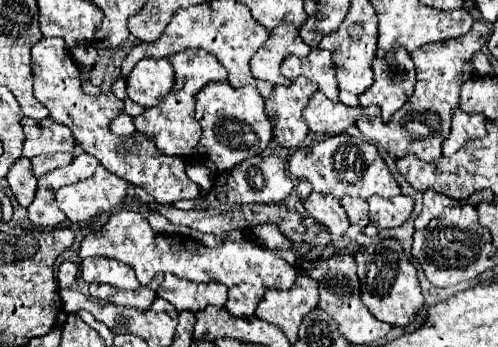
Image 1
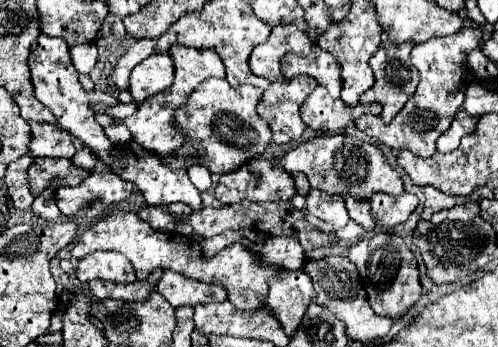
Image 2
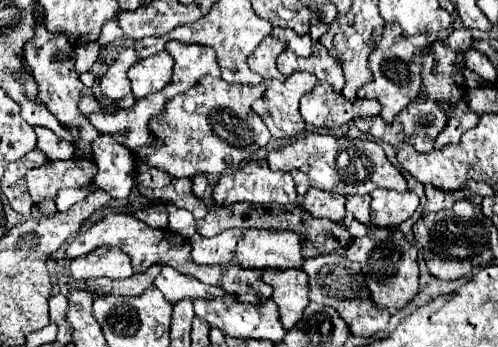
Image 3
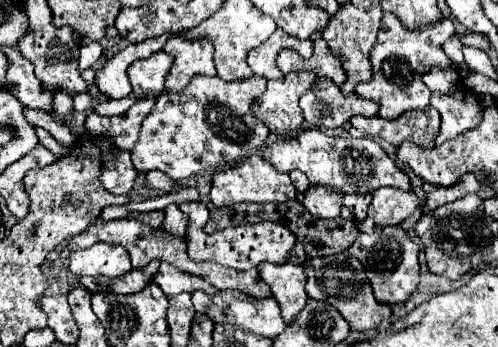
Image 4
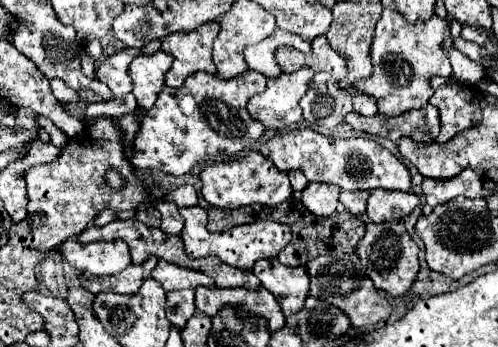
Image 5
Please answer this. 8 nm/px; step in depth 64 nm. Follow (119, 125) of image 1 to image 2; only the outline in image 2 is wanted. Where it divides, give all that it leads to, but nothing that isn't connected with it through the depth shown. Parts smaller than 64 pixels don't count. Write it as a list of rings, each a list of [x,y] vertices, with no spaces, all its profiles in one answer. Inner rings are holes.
[[[118,124],[118,126],[108,126],[104,128],[104,134],[114,142],[114,144],[126,144],[130,142],[130,130],[124,126],[124,124]]]

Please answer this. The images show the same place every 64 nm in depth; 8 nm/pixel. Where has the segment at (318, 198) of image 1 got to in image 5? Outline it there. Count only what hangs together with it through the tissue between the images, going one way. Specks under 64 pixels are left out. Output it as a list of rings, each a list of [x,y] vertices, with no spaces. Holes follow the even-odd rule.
[[[310,182],[302,190],[302,202],[316,216],[332,216],[338,206],[338,192],[340,188],[336,188],[336,184]]]

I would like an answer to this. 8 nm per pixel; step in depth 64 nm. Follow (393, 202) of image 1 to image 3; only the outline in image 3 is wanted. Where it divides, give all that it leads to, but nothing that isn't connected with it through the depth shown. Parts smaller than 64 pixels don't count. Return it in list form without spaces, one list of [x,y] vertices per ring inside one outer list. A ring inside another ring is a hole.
[[[380,188],[372,192],[370,220],[374,226],[398,226],[416,212],[418,204],[420,198],[414,192],[394,192]]]

